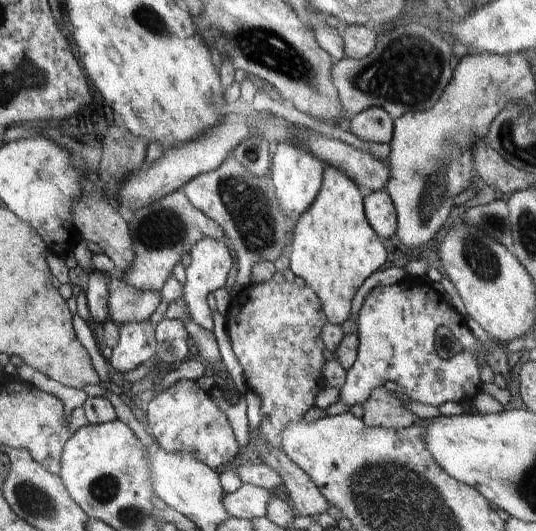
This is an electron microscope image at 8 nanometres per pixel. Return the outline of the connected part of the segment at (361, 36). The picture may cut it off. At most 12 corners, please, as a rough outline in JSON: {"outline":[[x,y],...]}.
{"outline":[[344,25],[345,56],[368,56],[377,34],[370,26]]}

